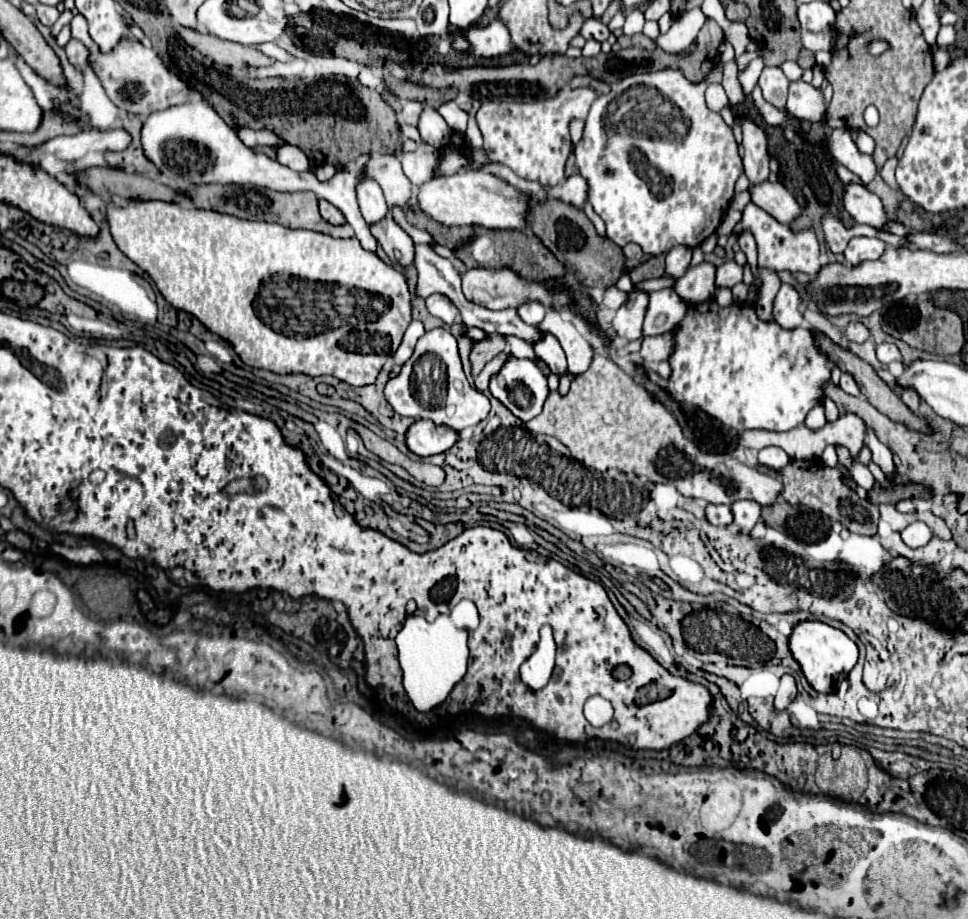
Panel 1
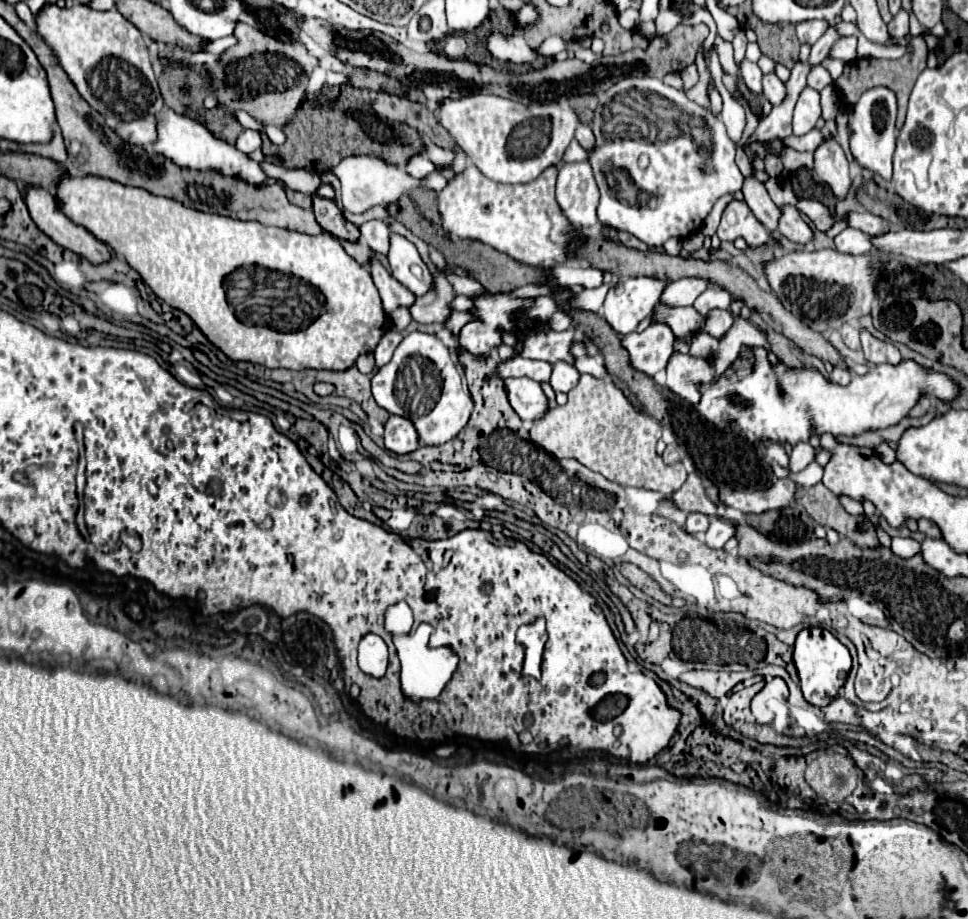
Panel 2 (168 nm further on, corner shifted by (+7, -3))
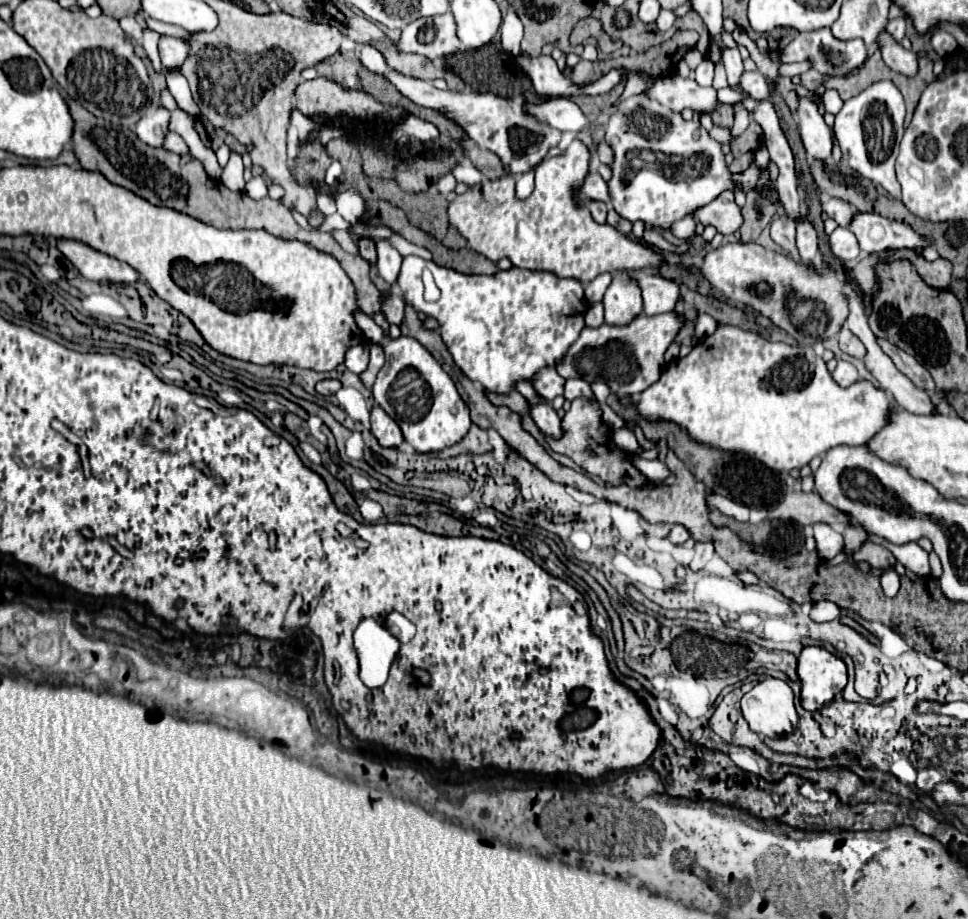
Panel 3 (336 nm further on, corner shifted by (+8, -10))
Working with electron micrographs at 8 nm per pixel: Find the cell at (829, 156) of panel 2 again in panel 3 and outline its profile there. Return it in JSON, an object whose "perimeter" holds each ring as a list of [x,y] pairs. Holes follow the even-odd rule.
{"perimeter":[[[800,97],[800,107],[798,107],[798,119],[800,119],[800,135],[802,143],[806,147],[806,153],[816,161],[826,163],[832,159],[832,131],[824,123],[824,117],[818,113],[818,107],[808,101],[806,97]]]}

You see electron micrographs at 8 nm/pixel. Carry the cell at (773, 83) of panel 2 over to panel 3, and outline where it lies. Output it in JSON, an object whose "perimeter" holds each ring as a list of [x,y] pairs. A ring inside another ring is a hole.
{"perimeter":[[[746,71],[742,81],[740,81],[740,87],[754,99],[770,99],[772,97],[770,95],[770,85],[766,83],[766,79],[762,77],[760,71],[754,71],[754,73]]]}

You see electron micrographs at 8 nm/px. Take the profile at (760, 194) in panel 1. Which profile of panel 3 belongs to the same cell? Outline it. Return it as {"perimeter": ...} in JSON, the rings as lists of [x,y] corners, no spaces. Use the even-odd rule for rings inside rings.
{"perimeter":[[[804,219],[796,227],[796,247],[802,261],[814,261],[818,253],[818,233],[812,227],[810,219]]]}

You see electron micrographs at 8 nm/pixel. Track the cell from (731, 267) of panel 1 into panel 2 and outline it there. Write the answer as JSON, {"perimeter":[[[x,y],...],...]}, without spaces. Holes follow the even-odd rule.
{"perimeter":[[[679,278],[665,286],[659,302],[665,306],[691,306],[695,298],[709,288],[707,280],[701,278]]]}

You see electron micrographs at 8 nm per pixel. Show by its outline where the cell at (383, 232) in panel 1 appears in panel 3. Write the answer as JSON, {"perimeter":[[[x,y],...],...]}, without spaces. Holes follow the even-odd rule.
{"perimeter":[[[408,255],[402,259],[396,283],[408,305],[440,321],[440,335],[462,373],[494,393],[508,393],[516,381],[530,379],[540,365],[558,363],[578,339],[588,309],[580,281],[560,281],[552,273],[528,273],[516,267],[498,271],[494,277],[462,275],[422,257]],[[424,267],[432,271],[442,293],[436,303],[428,303],[422,297],[420,273]]]}

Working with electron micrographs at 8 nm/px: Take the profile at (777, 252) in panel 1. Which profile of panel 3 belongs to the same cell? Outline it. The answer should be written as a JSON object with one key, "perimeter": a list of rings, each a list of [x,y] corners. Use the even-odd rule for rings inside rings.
{"perimeter":[[[722,193],[716,201],[712,201],[712,205],[700,209],[696,219],[700,219],[704,225],[716,227],[716,231],[722,235],[736,233],[736,229],[740,229],[744,223],[740,207],[734,201],[734,193]]]}

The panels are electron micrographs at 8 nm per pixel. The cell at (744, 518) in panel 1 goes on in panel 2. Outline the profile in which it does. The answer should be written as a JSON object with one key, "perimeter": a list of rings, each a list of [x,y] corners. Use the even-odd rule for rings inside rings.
{"perimeter":[[[711,518],[709,520],[709,528],[705,532],[705,544],[709,548],[723,548],[723,544],[733,538],[735,534],[735,528],[729,520],[723,520],[723,518]]]}

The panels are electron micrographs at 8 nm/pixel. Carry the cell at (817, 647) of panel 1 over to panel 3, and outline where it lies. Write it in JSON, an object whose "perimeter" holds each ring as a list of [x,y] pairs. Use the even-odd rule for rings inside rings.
{"perimeter":[[[804,647],[798,657],[802,707],[820,711],[846,687],[846,663],[824,647]]]}

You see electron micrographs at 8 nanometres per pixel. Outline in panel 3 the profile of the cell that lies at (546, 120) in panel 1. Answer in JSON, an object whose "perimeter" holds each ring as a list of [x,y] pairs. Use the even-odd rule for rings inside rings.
{"perimeter":[[[370,45],[362,47],[362,65],[368,67],[370,71],[380,73],[386,79],[390,79],[396,85],[396,89],[404,97],[414,101],[416,105],[438,111],[440,115],[444,115],[446,119],[456,123],[478,147],[484,147],[484,149],[490,149],[492,153],[496,153],[508,175],[524,175],[524,173],[536,169],[546,159],[548,151],[552,147],[558,147],[558,143],[562,139],[562,131],[552,129],[548,123],[538,121],[534,115],[530,115],[522,107],[522,101],[518,101],[518,99],[504,99],[494,93],[476,93],[476,91],[464,91],[464,93],[456,93],[456,91],[448,91],[448,89],[440,91],[432,85],[432,81],[404,77],[396,71],[388,73],[384,57],[380,55],[380,51],[376,51]]]}

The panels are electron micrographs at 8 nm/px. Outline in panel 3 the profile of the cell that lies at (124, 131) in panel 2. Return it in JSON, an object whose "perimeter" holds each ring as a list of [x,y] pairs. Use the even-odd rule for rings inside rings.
{"perimeter":[[[168,133],[166,139],[164,139],[164,145],[162,145],[166,151],[172,151],[172,153],[188,153],[188,145],[184,143],[184,139],[178,135],[178,133]]]}

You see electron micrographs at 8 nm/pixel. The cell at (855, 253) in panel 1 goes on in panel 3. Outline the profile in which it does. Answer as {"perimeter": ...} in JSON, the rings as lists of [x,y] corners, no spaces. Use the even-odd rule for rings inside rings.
{"perimeter":[[[838,227],[830,235],[830,249],[832,249],[834,257],[838,257],[844,263],[854,261],[860,255],[860,245],[856,241],[856,235],[850,229],[840,229]]]}

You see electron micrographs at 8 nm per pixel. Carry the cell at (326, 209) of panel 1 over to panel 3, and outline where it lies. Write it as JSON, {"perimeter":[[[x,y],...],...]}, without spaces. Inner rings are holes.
{"perimeter":[[[360,239],[358,241],[358,251],[360,255],[370,261],[370,263],[376,263],[376,249],[374,249],[374,241],[372,239]]]}

